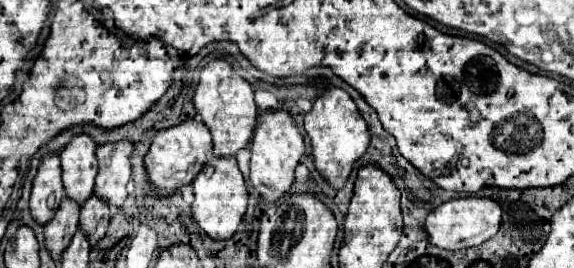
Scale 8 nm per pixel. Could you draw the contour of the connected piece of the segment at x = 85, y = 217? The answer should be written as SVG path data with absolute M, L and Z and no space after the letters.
M89 197L85 205L81 205L79 227L87 233L91 245L95 245L107 231L109 225L109 205L101 201L101 197Z

